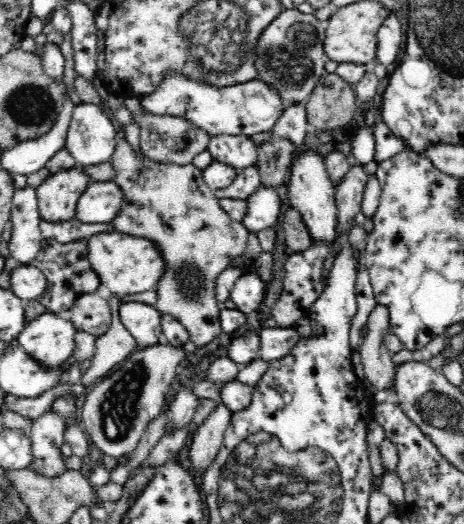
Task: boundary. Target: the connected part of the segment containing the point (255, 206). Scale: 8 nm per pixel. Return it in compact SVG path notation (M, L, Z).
M259 185L259 189L245 201L247 202L247 215L244 215L242 222L250 232L257 233L276 224L283 201L275 189Z

